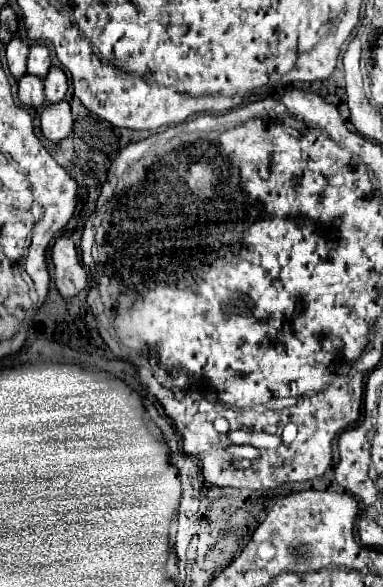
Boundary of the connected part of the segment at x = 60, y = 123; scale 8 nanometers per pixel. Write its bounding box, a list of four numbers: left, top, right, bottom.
[42,101,72,143]

